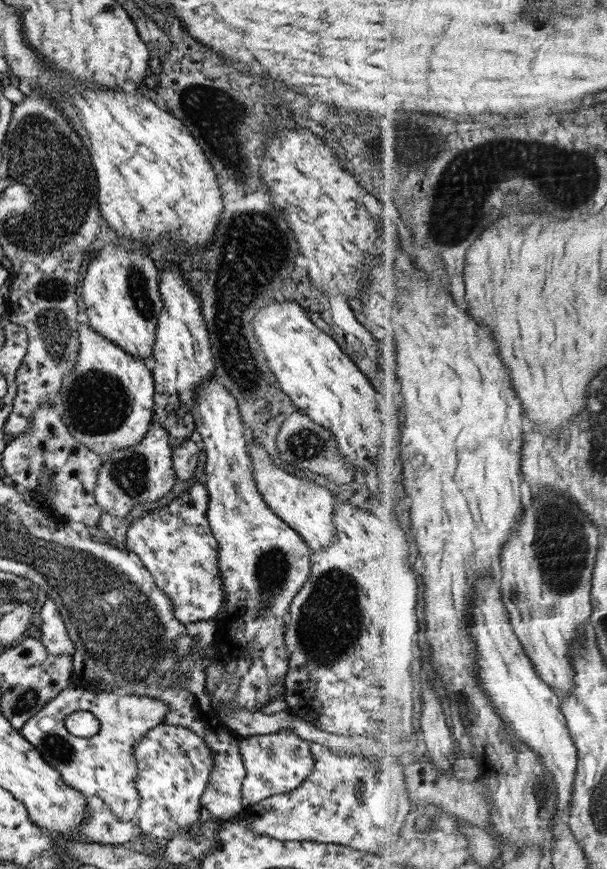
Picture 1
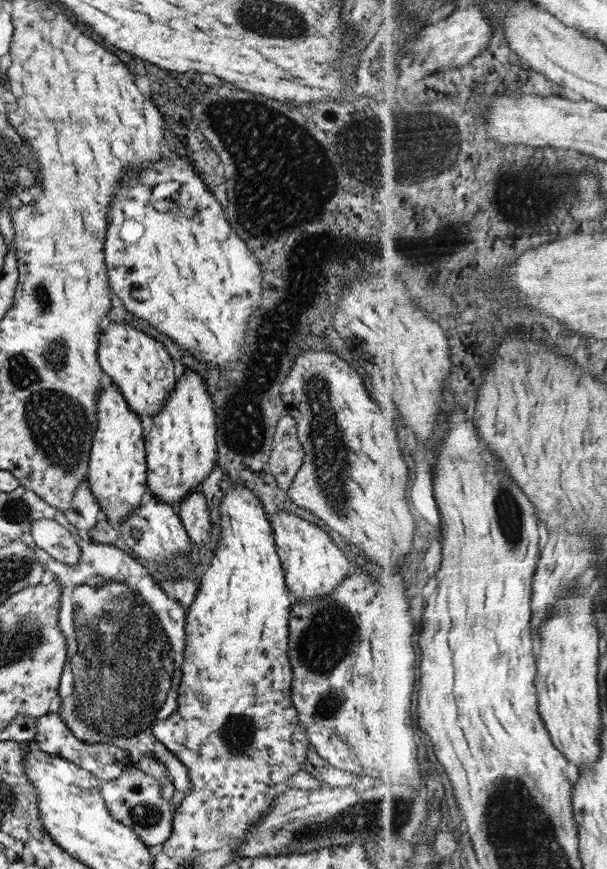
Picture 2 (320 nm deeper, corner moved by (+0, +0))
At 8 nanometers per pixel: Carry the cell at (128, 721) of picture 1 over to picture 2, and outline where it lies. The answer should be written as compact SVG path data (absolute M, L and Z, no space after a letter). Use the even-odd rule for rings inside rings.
M58 711L45 713L34 721L35 734L32 741L39 751L64 758L69 762L75 763L80 769L88 770L99 784L117 778L124 768L134 766L133 762L126 757L126 754L116 745L111 744L87 744L75 738L69 729L64 726L63 721L59 718Z

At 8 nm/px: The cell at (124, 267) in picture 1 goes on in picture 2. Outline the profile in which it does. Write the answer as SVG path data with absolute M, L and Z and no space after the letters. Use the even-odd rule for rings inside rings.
M105 322L98 336L97 362L105 378L118 388L128 409L139 419L154 416L166 403L175 385L171 360L161 343L129 323Z

